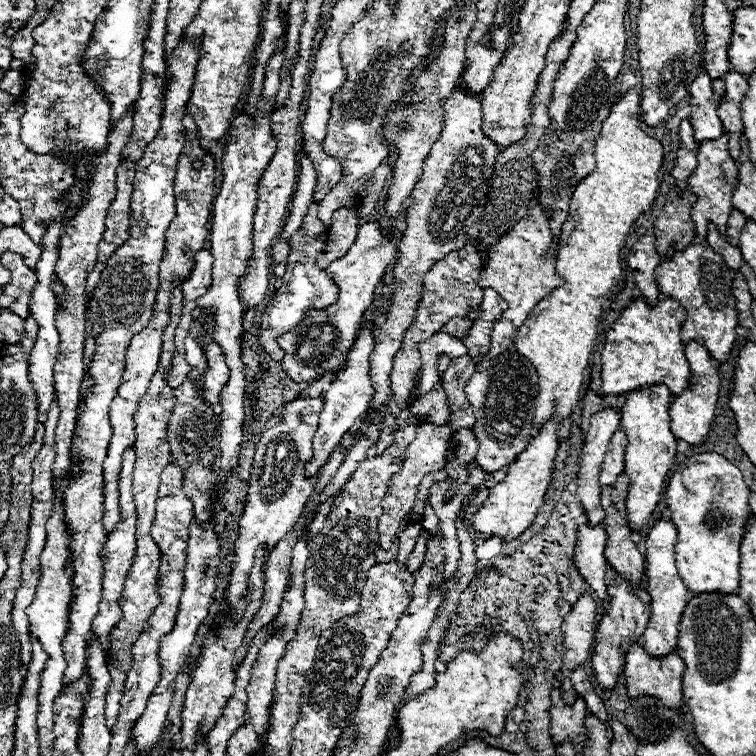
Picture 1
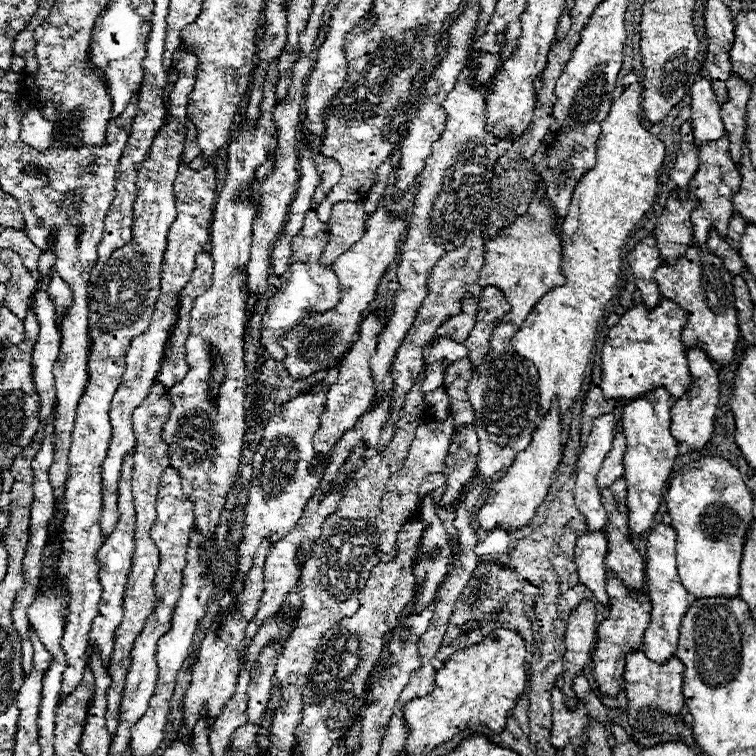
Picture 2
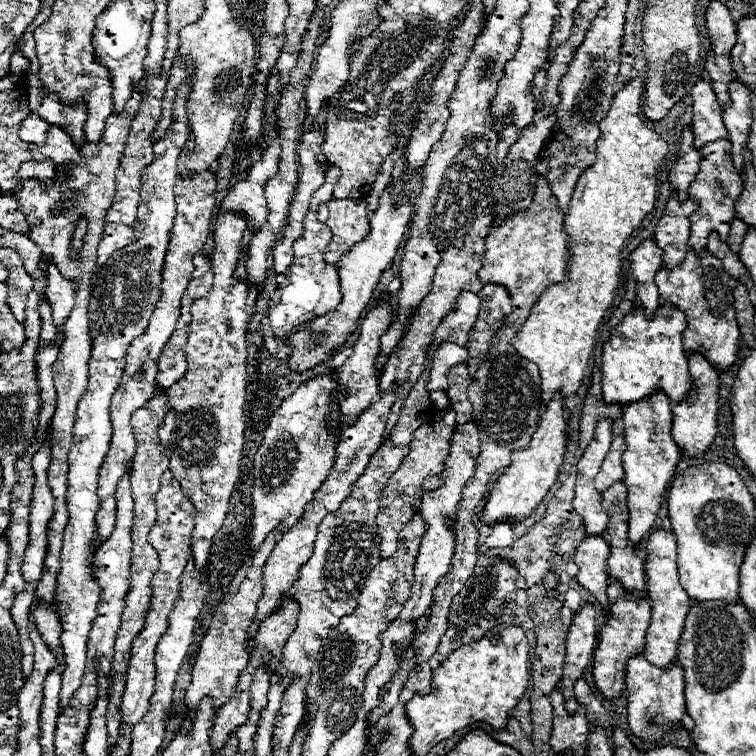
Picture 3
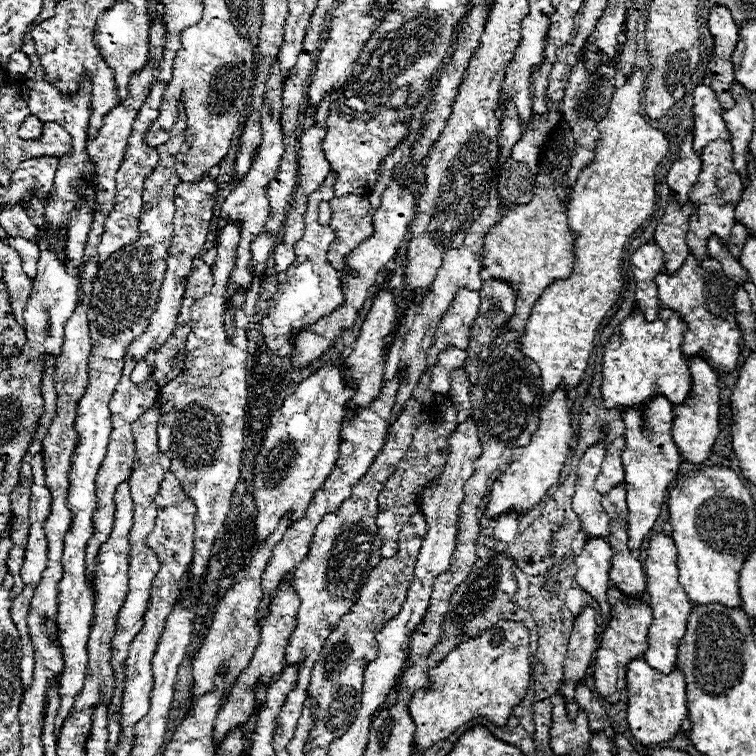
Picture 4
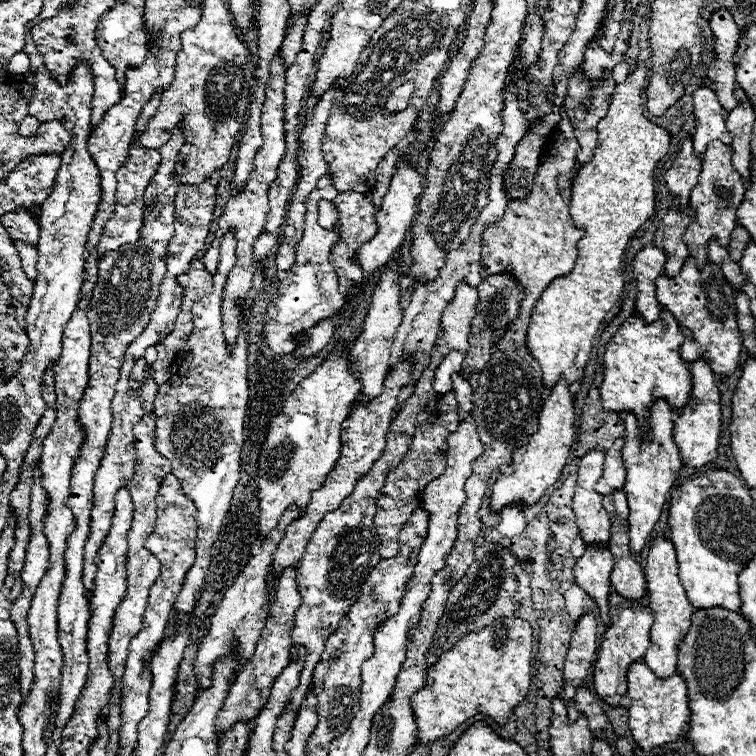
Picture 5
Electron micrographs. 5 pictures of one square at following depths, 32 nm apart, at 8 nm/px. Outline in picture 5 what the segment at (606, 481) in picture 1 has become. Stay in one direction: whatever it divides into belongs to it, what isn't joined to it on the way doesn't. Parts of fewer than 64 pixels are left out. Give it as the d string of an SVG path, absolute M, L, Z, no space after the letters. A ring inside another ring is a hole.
M618 438L606 454L602 478L596 482L596 492L602 496L606 496L614 490L620 490L626 484L626 480L624 480L626 478L626 466L622 460L622 448L624 448L624 440Z

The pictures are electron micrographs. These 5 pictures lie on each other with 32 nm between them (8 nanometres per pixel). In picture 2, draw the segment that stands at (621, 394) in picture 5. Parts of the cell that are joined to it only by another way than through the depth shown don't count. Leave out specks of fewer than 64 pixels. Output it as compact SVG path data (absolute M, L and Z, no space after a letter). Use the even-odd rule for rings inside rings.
M662 300L652 312L642 304L630 308L616 326L610 328L602 350L602 392L606 400L632 400L650 388L666 388L670 398L682 396L692 382L686 348L680 334L686 326L686 312L670 300Z

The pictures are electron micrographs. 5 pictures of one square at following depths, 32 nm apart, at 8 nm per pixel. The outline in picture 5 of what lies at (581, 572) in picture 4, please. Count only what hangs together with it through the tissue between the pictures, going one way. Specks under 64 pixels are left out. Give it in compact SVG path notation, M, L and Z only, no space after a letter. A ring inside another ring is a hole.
M588 546L584 556L576 560L574 568L576 584L596 602L604 626L610 626L608 614L610 612L608 596L612 590L610 572L612 572L612 552L602 546Z

